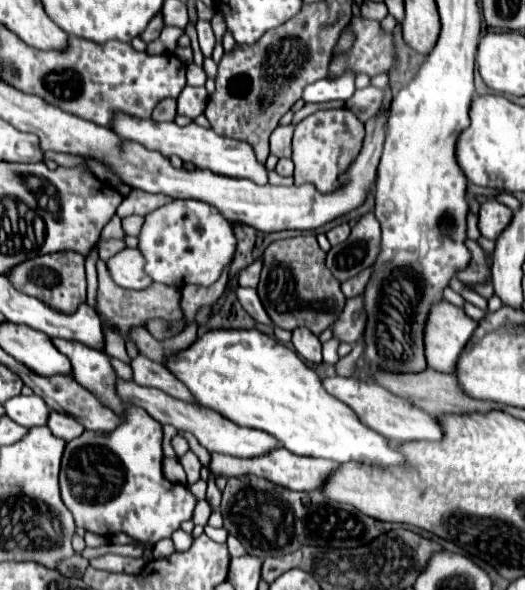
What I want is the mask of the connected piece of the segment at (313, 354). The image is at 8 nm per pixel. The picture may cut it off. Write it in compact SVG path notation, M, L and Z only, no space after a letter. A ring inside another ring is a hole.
M303 326L303 328L295 328L291 334L293 334L291 342L293 342L299 356L303 356L309 362L321 362L323 360L321 358L321 342L311 330L307 330Z

